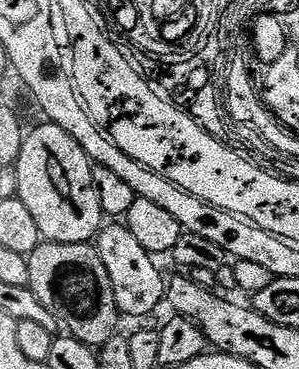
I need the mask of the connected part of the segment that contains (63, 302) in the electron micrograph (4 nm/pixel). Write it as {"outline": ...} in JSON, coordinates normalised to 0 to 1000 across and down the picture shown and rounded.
{"outline":[[[144,656],[94,694],[97,783],[134,810],[147,835],[194,862],[231,916],[261,919],[318,946],[398,905],[401,846],[388,794],[375,794],[375,759],[334,696],[324,667],[294,659]]]}

